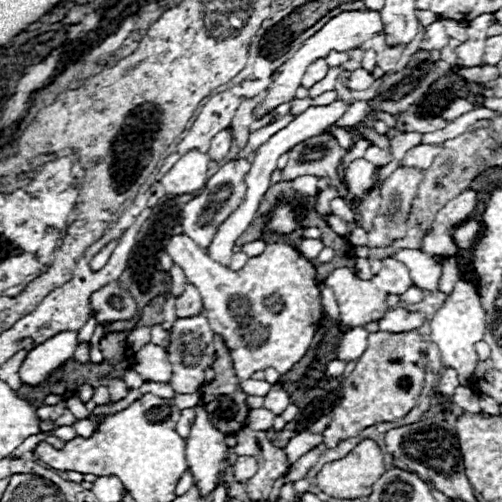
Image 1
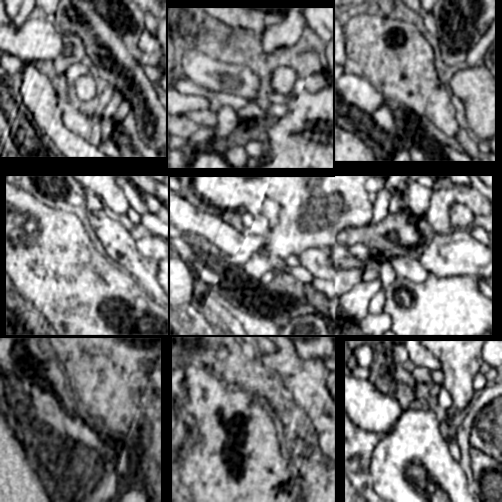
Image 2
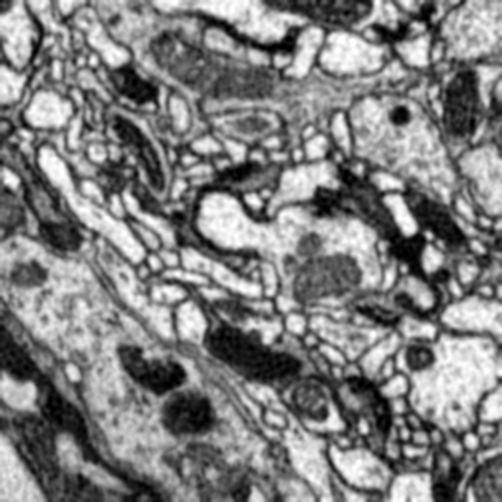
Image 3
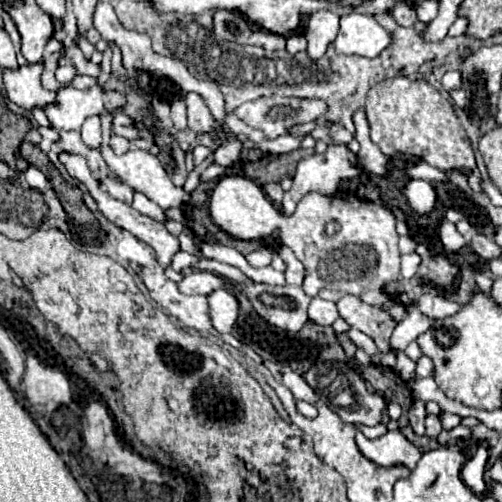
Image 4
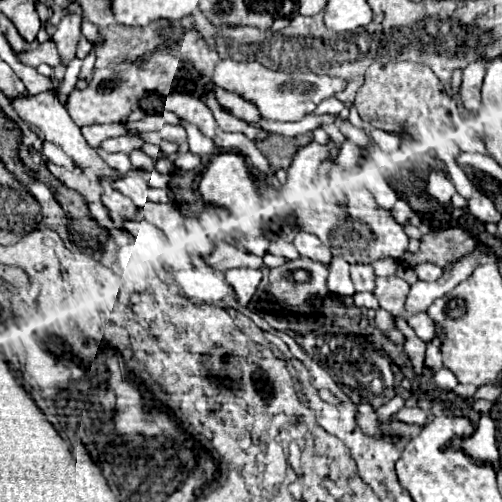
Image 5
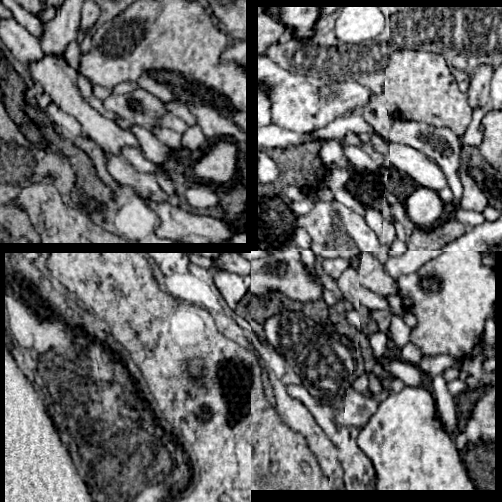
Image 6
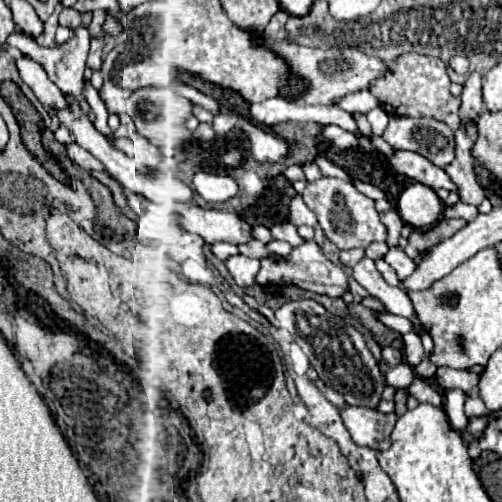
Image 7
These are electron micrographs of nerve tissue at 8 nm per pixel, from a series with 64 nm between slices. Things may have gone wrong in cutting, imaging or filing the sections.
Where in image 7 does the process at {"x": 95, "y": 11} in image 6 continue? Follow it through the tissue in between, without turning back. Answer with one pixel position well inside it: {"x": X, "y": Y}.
{"x": 94, "y": 61}

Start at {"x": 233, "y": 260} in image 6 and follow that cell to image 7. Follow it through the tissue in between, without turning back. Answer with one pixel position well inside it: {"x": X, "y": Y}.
{"x": 256, "y": 249}

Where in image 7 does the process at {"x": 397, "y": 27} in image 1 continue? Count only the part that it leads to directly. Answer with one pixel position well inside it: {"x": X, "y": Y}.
{"x": 183, "y": 28}

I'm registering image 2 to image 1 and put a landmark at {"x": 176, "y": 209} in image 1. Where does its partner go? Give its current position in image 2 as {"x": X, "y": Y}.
{"x": 202, "y": 291}

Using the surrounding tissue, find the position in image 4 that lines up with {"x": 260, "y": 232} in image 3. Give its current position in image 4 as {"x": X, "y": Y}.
{"x": 280, "y": 218}

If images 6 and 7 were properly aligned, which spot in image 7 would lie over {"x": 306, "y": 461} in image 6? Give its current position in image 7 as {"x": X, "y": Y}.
{"x": 323, "y": 453}

